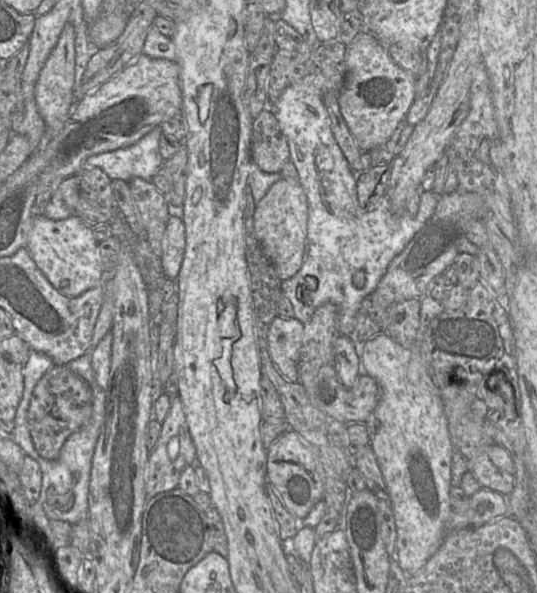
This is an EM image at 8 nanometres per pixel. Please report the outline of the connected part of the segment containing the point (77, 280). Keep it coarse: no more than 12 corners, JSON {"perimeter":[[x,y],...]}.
{"perimeter":[[39,215],[26,248],[57,291],[101,283],[92,227]]}

